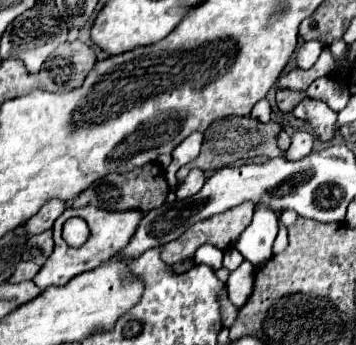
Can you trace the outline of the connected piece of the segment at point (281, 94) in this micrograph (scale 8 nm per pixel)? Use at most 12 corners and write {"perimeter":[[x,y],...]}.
{"perimeter":[[280,89],[276,93],[278,107],[292,111],[304,91]]}

